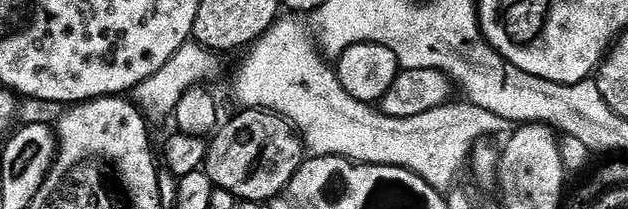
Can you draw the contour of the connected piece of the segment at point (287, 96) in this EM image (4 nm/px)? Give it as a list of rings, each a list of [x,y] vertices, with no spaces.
[[[279,18],[265,33],[245,52],[246,60],[234,79],[234,95],[243,103],[246,109],[261,109],[272,111],[289,119],[294,124],[305,150],[311,156],[335,155],[341,159],[353,159],[355,163],[375,163],[381,167],[399,167],[405,171],[416,173],[432,189],[443,193],[455,190],[454,182],[472,159],[472,152],[477,143],[489,140],[489,135],[509,136],[512,124],[482,109],[471,101],[464,103],[451,102],[442,107],[434,108],[420,116],[400,117],[388,116],[371,104],[356,101],[348,89],[338,80],[337,70],[326,64],[324,56],[318,52],[318,43],[312,32],[306,28],[305,18]]]

